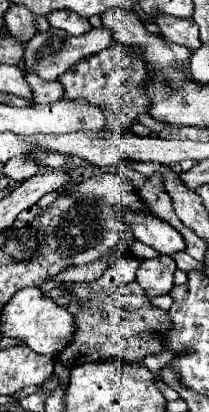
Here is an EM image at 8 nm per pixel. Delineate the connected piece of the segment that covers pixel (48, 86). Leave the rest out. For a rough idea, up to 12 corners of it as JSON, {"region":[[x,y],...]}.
{"region":[[27,76],[35,102],[61,100],[65,94],[59,80],[43,82]]}

